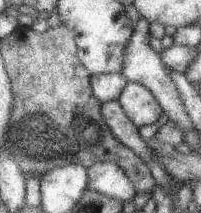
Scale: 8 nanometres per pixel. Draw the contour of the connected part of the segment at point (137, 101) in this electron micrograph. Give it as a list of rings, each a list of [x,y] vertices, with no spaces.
[[[135,82],[124,85],[117,101],[136,128],[154,124],[162,114],[154,95]]]

